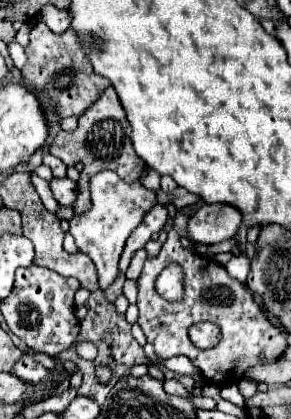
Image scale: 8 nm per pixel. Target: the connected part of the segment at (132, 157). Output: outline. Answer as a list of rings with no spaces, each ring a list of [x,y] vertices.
[[[107,87],[101,97],[79,117],[79,125],[75,131],[69,133],[57,133],[57,137],[53,139],[49,153],[59,157],[63,163],[77,163],[81,161],[83,167],[83,175],[79,179],[79,195],[75,201],[75,213],[85,213],[85,209],[89,209],[89,185],[85,185],[85,181],[99,171],[115,171],[123,181],[139,181],[143,171],[147,169],[145,161],[141,161],[141,157],[137,157],[133,143],[131,143],[131,125],[125,117],[125,111],[121,107],[121,101],[115,93],[113,87]]]

